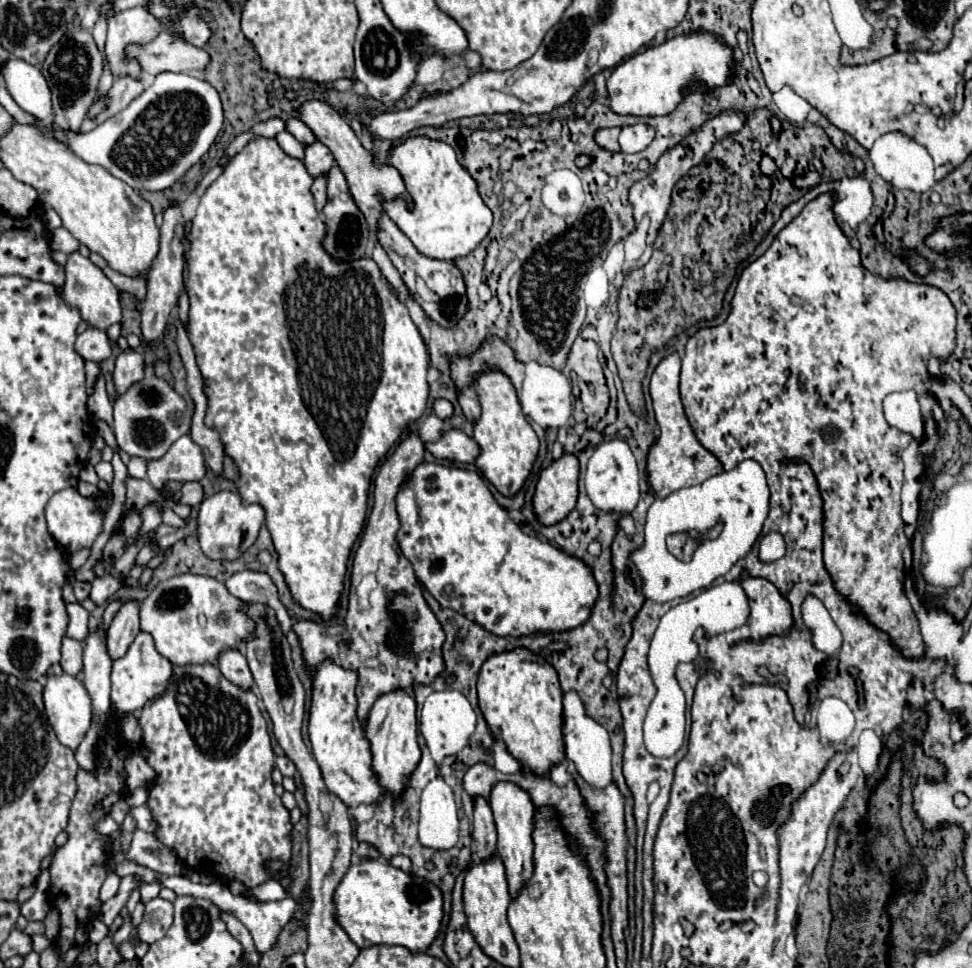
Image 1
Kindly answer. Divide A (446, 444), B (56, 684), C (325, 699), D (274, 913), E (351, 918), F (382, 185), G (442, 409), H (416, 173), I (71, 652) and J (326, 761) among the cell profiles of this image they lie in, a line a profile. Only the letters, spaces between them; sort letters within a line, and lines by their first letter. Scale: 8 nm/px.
A
B
C J
D
E
F
G
H
I

